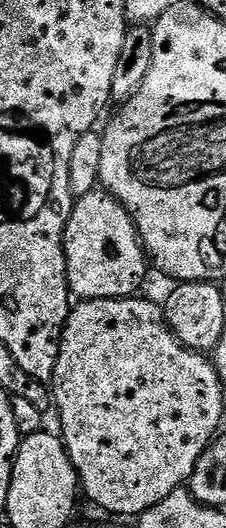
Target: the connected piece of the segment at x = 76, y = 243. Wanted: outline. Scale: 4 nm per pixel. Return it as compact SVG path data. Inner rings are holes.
M97 186L90 194L79 197L72 205L72 213L66 222L64 231L64 249L66 250L66 274L69 293L77 301L105 300L106 298L132 298L144 284L150 273L148 253L132 221L132 215L120 205L103 187Z

